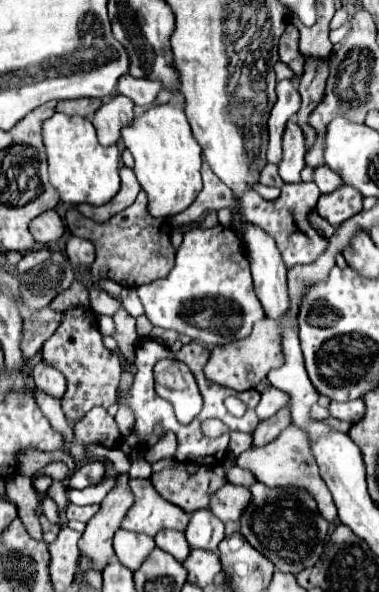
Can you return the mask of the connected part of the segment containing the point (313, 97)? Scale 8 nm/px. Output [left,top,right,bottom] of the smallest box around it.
[296,58,330,148]

